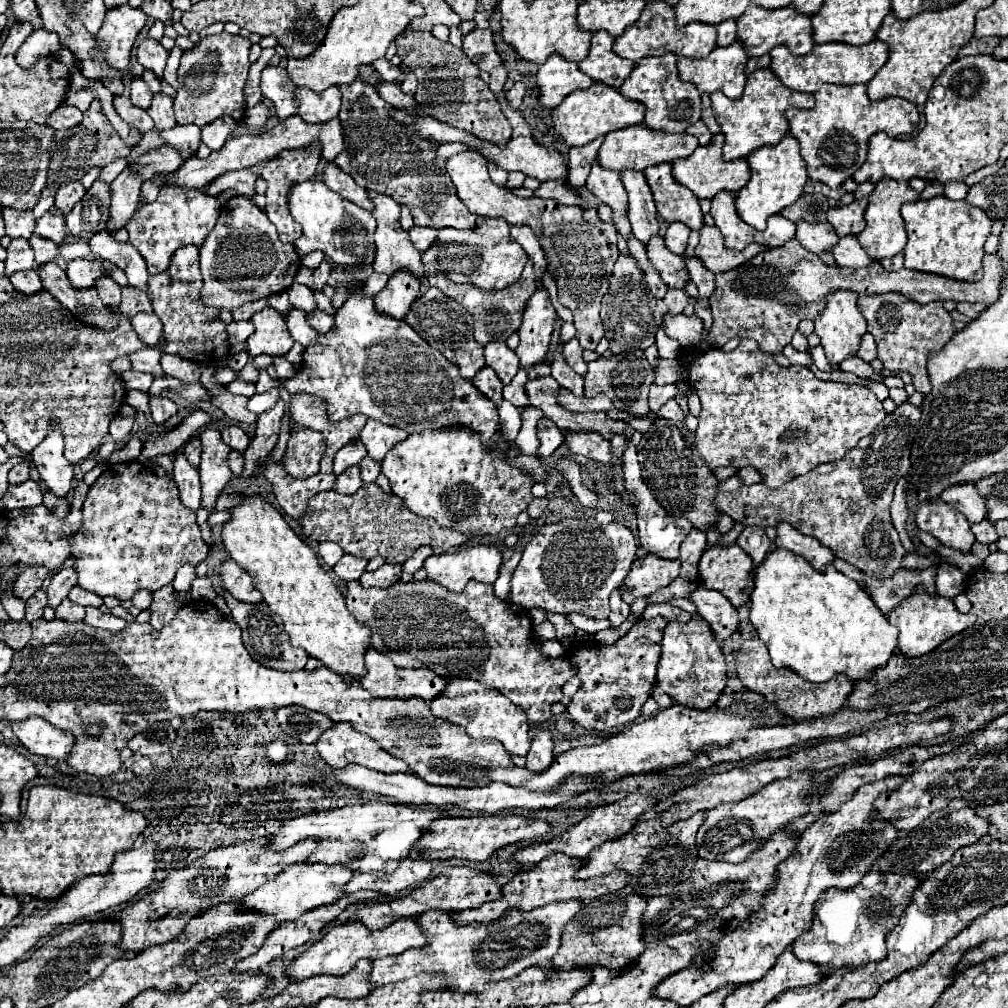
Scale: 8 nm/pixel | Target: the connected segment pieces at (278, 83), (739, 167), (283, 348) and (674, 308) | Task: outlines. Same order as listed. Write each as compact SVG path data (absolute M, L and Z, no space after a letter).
M267 65L261 73L261 93L263 97L271 99L275 105L275 113L279 119L285 119L289 115L297 113L295 101L293 101L295 85L289 79L287 71L281 67Z
M717 133L717 135L713 135L711 143L697 147L697 151L691 157L677 159L673 163L673 177L675 177L675 181L681 183L683 187L691 189L695 193L695 197L699 197L699 199L703 199L703 197L705 199L711 199L715 193L719 193L723 189L725 191L739 191L741 187L745 187L747 181L749 181L749 173L751 173L749 163L747 163L747 159L725 161L721 157L723 143L725 143L723 133Z
M265 307L263 311L257 311L251 317L255 325L255 333L247 339L247 351L249 355L285 355L293 347L293 339L287 331L287 321L285 317L271 309Z
M669 287L663 297L669 313L681 313L687 305L687 299L689 299L689 295L685 293L685 289L675 289L675 287Z

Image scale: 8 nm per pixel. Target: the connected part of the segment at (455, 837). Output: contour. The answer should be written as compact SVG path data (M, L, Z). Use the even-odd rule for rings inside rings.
M481 815L481 817L443 817L431 823L429 831L421 835L421 839L411 849L411 859L469 859L469 861L485 861L497 849L507 843L517 843L521 839L535 839L545 833L551 833L553 825L521 815Z

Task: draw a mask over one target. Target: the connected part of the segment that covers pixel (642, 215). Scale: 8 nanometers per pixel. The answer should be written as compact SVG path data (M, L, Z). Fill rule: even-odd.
M621 171L621 181L623 187L629 195L629 221L633 235L647 243L651 235L657 233L659 223L657 223L657 211L655 211L655 201L651 195L651 189L647 187L647 181L643 173L639 171Z

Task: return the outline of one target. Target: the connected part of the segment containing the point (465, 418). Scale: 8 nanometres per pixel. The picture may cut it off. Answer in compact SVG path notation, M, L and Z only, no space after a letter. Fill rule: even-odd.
M357 279L347 301L337 309L335 329L319 335L317 343L305 349L299 373L283 381L287 391L321 397L331 421L363 413L407 433L461 425L481 433L483 443L491 447L495 433L501 429L495 403L463 379L459 367L449 363L403 319L391 319L375 311L375 297L363 295L363 285Z

